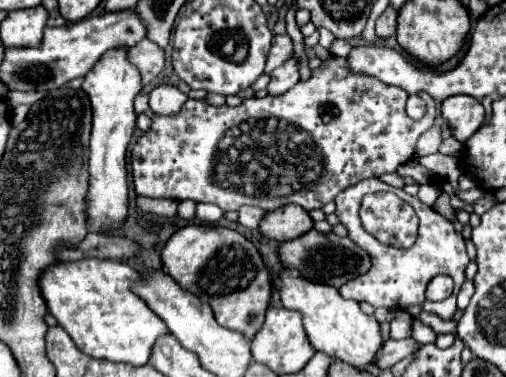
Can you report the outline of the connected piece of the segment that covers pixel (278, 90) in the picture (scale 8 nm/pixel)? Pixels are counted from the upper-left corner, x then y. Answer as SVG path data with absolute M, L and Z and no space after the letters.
M290 58L284 66L280 66L280 68L270 72L270 82L268 82L266 90L268 90L270 96L280 96L286 90L290 90L298 80L300 80L300 76L298 76L296 60Z

